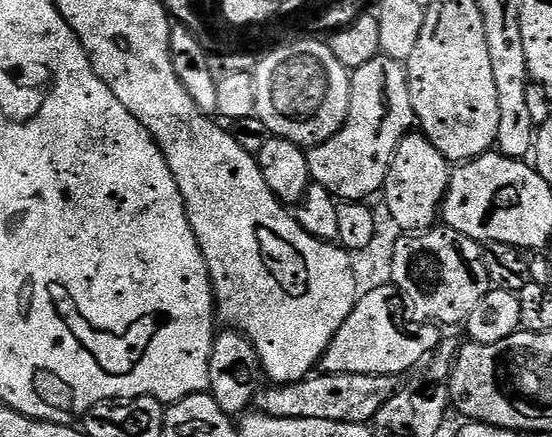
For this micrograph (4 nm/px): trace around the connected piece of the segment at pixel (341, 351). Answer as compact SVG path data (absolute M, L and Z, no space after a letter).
M394 285L373 288L373 292L363 294L356 301L353 312L347 317L345 324L341 324L329 348L324 352L322 369L328 374L392 376L400 376L399 374L403 373L406 375L414 371L438 347L441 341L440 327L435 324L402 326L401 323L395 322L395 318L401 317L403 310L405 311L404 299Z

